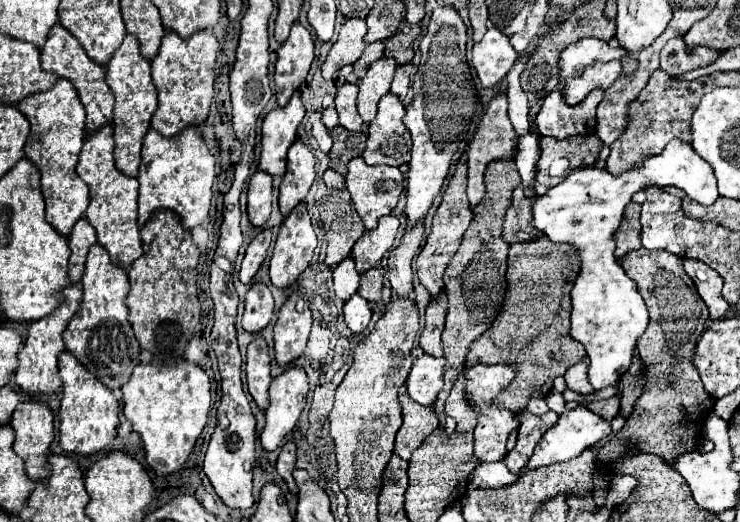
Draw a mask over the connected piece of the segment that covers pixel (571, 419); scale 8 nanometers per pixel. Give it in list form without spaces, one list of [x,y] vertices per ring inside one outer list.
[[[551,392],[547,396],[547,402],[549,402],[549,408],[559,414],[559,420],[553,428],[549,428],[543,434],[543,438],[539,440],[539,444],[537,444],[531,460],[529,460],[529,466],[525,466],[525,468],[537,468],[537,466],[547,466],[547,464],[555,464],[555,462],[567,462],[567,460],[579,456],[585,448],[597,444],[599,440],[603,440],[605,436],[611,434],[611,424],[605,418],[591,412],[587,406],[577,406],[575,410],[565,410],[563,408],[565,400],[559,392]]]

